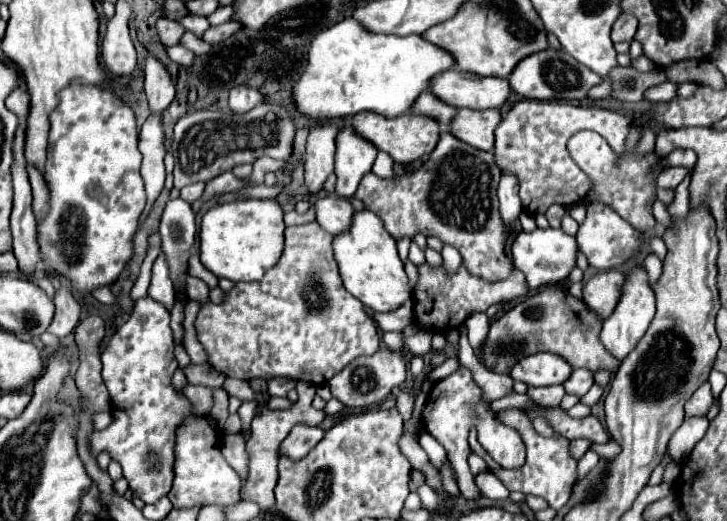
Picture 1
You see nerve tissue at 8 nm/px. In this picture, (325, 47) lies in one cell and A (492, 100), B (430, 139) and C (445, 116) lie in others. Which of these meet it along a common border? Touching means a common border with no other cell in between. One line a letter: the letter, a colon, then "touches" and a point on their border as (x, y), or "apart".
A: touches (436, 75)
B: touches (378, 114)
C: touches (417, 98)

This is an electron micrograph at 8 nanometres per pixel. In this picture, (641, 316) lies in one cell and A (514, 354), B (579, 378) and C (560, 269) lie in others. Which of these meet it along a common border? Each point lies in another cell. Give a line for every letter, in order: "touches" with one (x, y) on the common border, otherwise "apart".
A: touches (604, 345)
B: apart
C: apart

